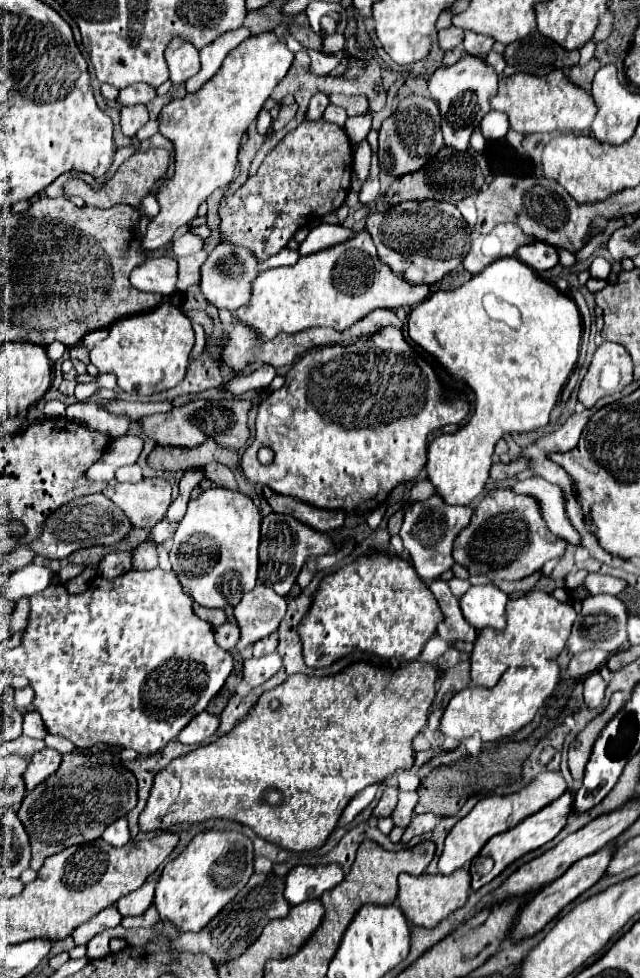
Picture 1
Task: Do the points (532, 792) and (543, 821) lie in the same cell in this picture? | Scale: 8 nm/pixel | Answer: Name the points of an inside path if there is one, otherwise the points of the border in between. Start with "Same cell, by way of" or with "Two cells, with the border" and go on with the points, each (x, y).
Two cells, with the border (516, 827), (519, 823), (523, 822), (523, 819), (537, 814), (549, 803), (555, 802), (555, 799), (562, 797), (563, 794)

